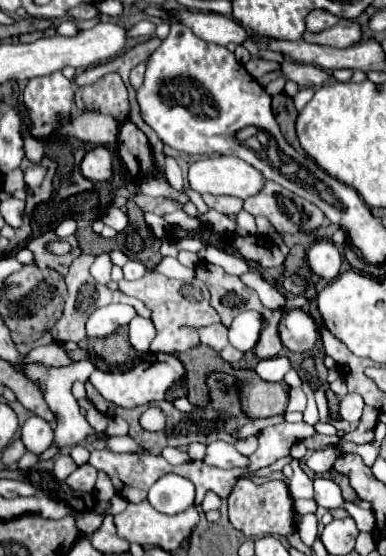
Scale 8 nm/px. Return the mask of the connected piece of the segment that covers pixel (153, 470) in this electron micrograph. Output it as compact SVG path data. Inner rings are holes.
M109 449L91 451L89 463L97 471L103 471L113 481L115 491L129 503L145 501L149 487L167 473L163 467L163 459L155 455L113 453L111 461L105 463L105 453L111 453L111 451Z

